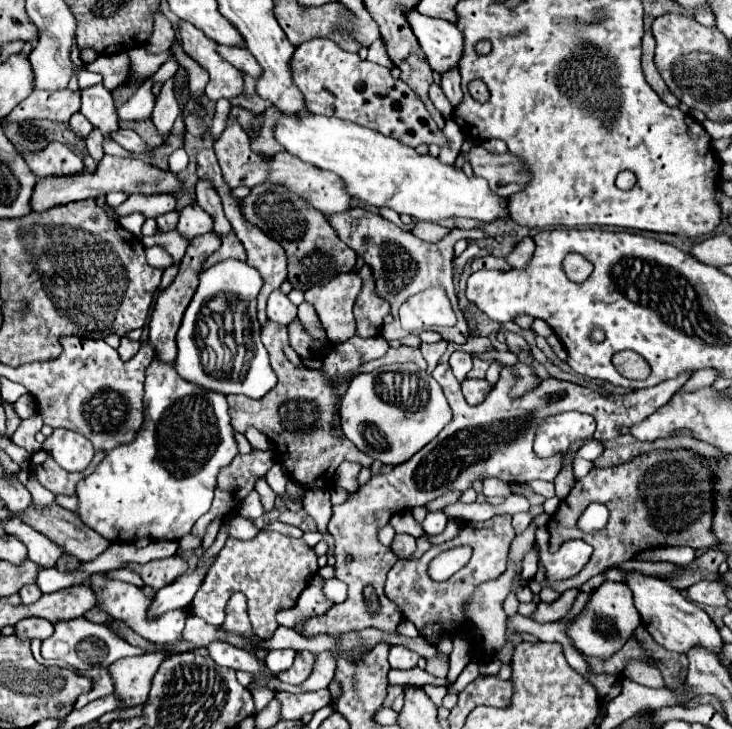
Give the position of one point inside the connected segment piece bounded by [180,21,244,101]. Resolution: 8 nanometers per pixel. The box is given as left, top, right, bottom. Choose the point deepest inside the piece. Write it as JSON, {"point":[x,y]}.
{"point":[226,81]}

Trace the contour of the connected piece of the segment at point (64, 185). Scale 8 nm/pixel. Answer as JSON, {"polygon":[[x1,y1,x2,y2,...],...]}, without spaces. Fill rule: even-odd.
{"polygon":[[106,155,98,169,94,173,82,171,78,175,70,175,70,177,48,177,48,179,38,179,36,181,36,189,32,193,32,201,30,201,30,209,36,213,48,211,56,205,68,205,72,201,82,201,82,199,94,199,100,193,110,193,110,191,126,191,130,193,170,193,182,189,182,183,176,179,176,175,172,175,170,171,162,171,156,169,148,163,144,163,142,159,124,159,124,157,112,157]]}

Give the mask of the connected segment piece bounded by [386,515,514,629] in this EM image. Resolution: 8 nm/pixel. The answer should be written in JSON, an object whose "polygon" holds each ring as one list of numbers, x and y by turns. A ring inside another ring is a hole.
{"polygon":[[498,515,498,517,492,517,492,519,482,521,482,523,476,523,476,521,464,523,462,531,454,539,444,541,442,545,430,547,420,559,416,559,416,561,398,559,396,565,392,567,392,571,388,573,386,595,400,607,400,611,404,611,404,617,408,621,412,621,418,629,422,625,426,625,428,621,442,623,444,619,452,619,458,625,466,627,468,621,462,615,462,603,472,595,472,591,480,583,484,583,488,579,496,579,506,571,506,555,508,555,508,547,512,543,512,539,514,539,514,529,510,525,510,515],[456,545,470,545,472,547,472,557,470,557,468,565,464,565,448,581,442,581,442,583,432,581,426,573,428,563,440,551,446,551,446,549,456,547]]}

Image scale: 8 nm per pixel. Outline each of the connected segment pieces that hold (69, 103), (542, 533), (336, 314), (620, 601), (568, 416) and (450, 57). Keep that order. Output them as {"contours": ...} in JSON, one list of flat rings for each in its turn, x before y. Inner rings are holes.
{"contours":[[[32,91,2,123,6,121,30,121,52,119,66,123,80,111,80,91]],[[540,527,538,529,540,565,544,567,548,581,564,581,574,577,592,557,592,547,584,541,568,541,556,553,550,553,546,549,546,541,548,541,548,529]],[[342,273,338,277,334,277,332,281,328,281,326,285,316,285,314,289,305,291,305,301,314,305,320,321,324,321,324,329,328,333,328,340,332,344,344,343,350,337,355,336,356,332,356,319,352,315,352,305,358,299,362,287,362,279,356,273]],[[604,581,596,591,592,591,590,599,586,601,582,613,572,619,566,627,566,637,570,639,572,647,578,649,584,657,594,659,608,659,612,653,618,653,620,647,634,635,634,629,640,625,640,615,632,601,632,591,624,583]],[[558,413,546,417,536,429,536,455,550,457,554,453,566,455,570,443,586,439,594,433,596,423,584,413]],[[418,11,408,13,408,21,428,57,430,67,436,73,442,75,460,65,464,53,464,37,454,23,432,19,420,15]]]}

